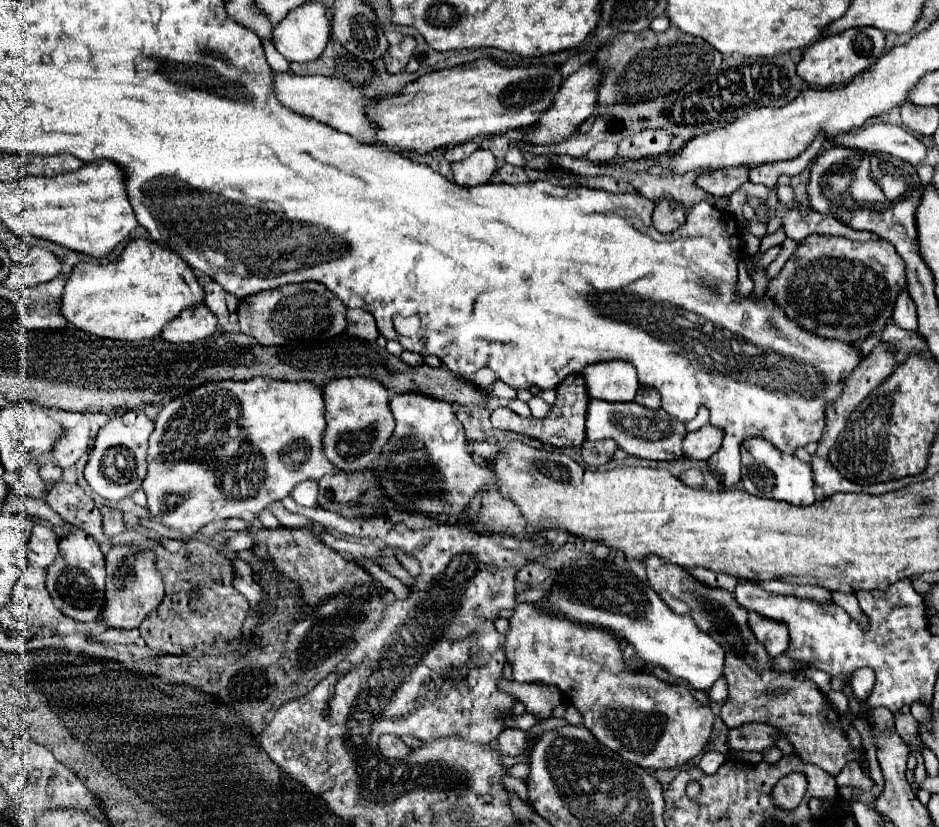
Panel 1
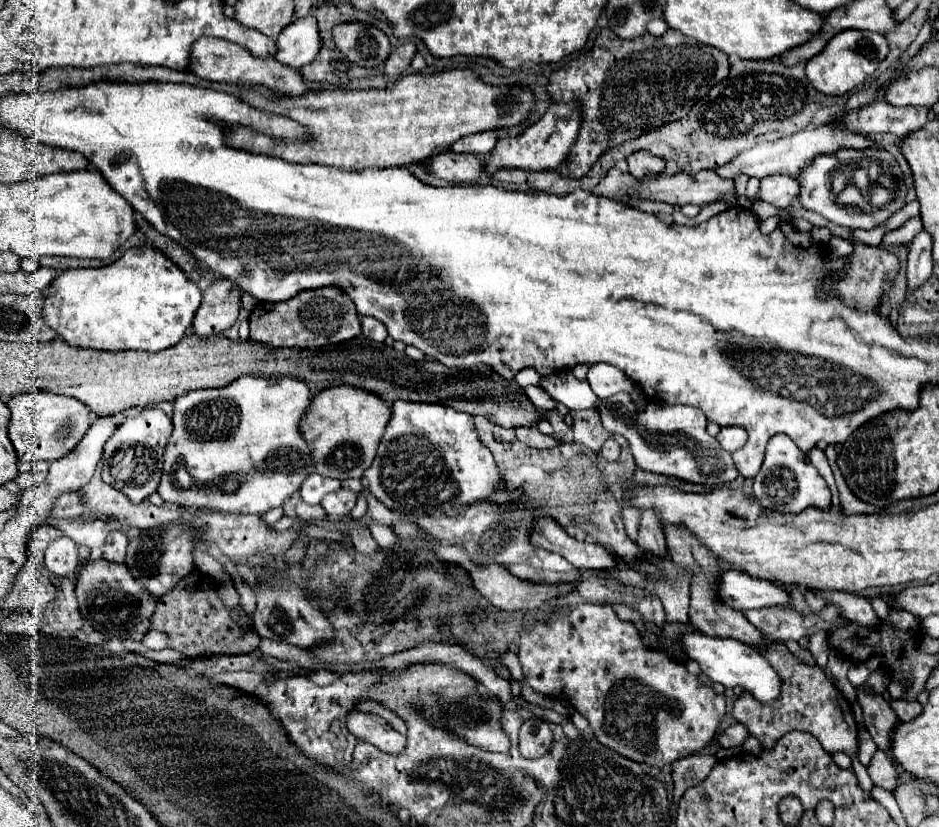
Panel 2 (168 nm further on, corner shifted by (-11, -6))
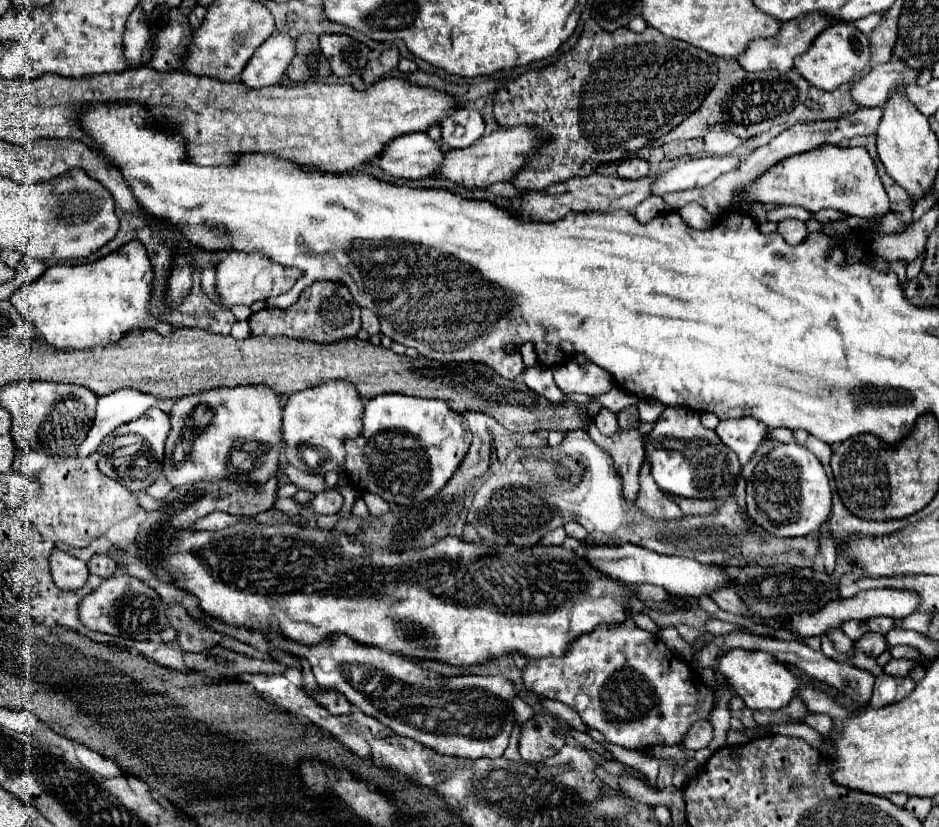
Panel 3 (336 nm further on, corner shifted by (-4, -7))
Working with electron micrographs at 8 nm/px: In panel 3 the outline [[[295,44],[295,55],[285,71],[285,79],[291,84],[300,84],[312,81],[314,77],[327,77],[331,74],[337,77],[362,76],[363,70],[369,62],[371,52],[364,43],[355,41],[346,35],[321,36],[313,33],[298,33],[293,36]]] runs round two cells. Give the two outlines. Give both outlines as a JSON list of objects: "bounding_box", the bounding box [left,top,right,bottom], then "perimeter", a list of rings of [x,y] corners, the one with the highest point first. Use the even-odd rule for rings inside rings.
[{"bounding_box":[285,33,332,84],"perimeter":[[[298,33],[293,36],[295,55],[285,71],[285,79],[291,84],[312,81],[314,77],[332,74],[328,59],[319,48],[319,39],[313,33]]]},{"bounding_box":[318,34,371,77],"perimeter":[[[323,34],[318,36],[319,48],[328,59],[333,75],[337,77],[362,76],[371,52],[364,43],[346,35]]]}]

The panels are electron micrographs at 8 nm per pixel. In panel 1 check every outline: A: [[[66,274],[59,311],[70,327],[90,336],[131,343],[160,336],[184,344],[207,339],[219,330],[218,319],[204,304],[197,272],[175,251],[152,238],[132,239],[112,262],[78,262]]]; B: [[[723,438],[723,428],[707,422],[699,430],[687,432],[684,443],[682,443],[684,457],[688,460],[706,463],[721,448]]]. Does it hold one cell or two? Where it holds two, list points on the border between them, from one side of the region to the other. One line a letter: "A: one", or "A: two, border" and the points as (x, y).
A: two, border (203, 303), (187, 307), (160, 331), (160, 335)
B: one

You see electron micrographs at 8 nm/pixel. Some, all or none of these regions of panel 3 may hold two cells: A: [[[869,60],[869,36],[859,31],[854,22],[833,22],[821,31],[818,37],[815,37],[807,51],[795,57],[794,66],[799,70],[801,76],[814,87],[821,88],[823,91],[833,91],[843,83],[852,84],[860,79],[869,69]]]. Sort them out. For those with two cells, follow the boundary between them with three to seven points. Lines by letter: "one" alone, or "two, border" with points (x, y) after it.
A: one

